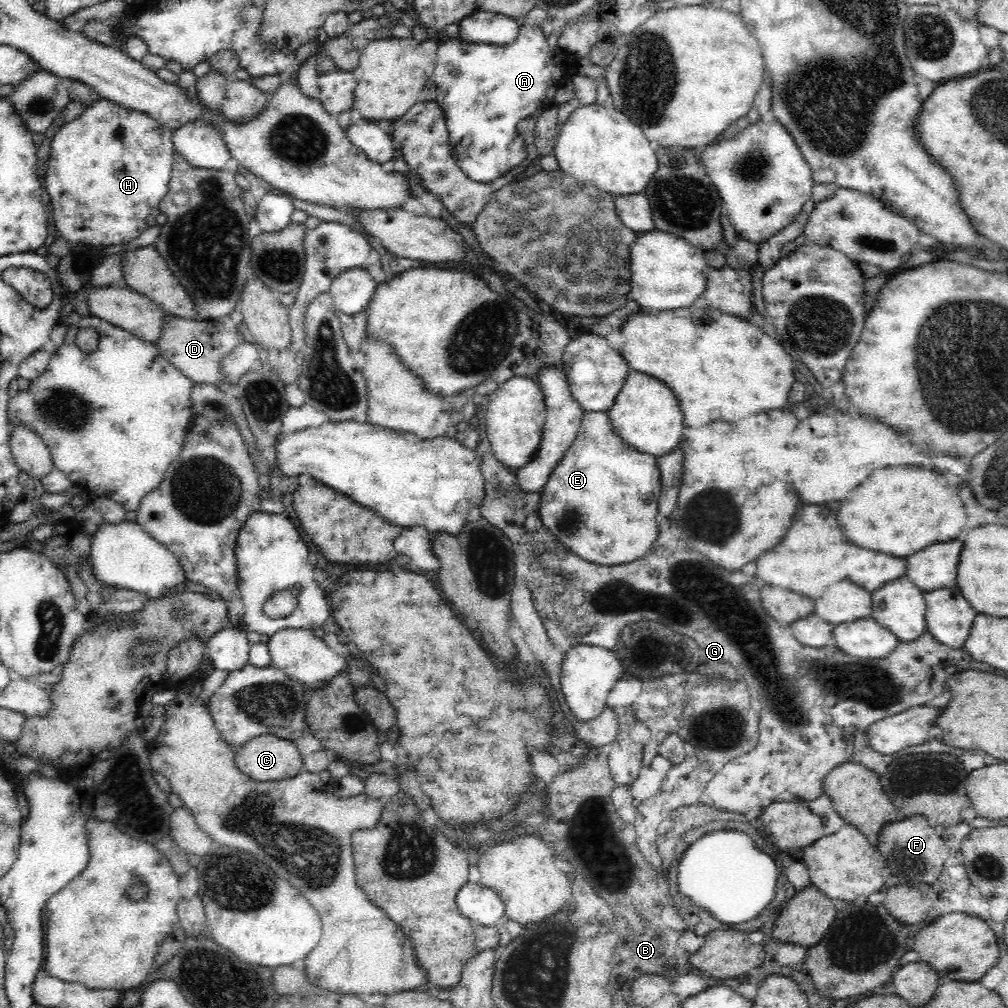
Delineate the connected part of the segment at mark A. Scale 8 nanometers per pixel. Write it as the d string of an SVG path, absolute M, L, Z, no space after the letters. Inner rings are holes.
M523 24L516 42L510 44L510 46L493 46L492 44L476 44L466 43L459 38L451 38L445 42L441 42L437 53L436 64L433 70L433 79L436 84L437 96L435 101L442 107L445 114L445 124L447 125L447 131L450 139L450 149L454 160L459 164L459 167L468 175L470 180L476 182L492 182L500 176L504 176L511 168L518 166L527 157L527 146L525 140L519 135L518 127L520 124L529 117L539 116L541 111L549 105L554 104L554 94L559 87L564 86L566 82L572 81L576 74L576 62L577 58L564 54L560 49L550 50L548 47L546 37L542 33L540 28L533 28L528 24Z

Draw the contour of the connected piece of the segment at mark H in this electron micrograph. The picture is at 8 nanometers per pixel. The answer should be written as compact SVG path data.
M102 98L98 102L91 104L88 108L85 108L80 118L76 118L76 120L70 122L70 124L64 124L51 142L49 167L46 171L46 180L44 184L46 201L53 211L55 226L58 230L56 236L62 236L62 238L70 242L70 244L83 242L90 246L96 246L96 244L103 244L103 246L124 244L134 240L134 238L138 238L138 236L149 227L146 219L150 216L150 210L154 207L158 207L160 201L169 191L169 182L174 162L174 148L173 142L171 141L173 132L174 130L164 127L164 125L160 123L156 123L156 120L150 117L148 113L133 111L132 109L121 107L112 101L104 100Z

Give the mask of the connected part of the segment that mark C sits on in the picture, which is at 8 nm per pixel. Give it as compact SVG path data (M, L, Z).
M262 735L235 752L242 774L258 782L290 780L303 770L303 757L291 740Z

